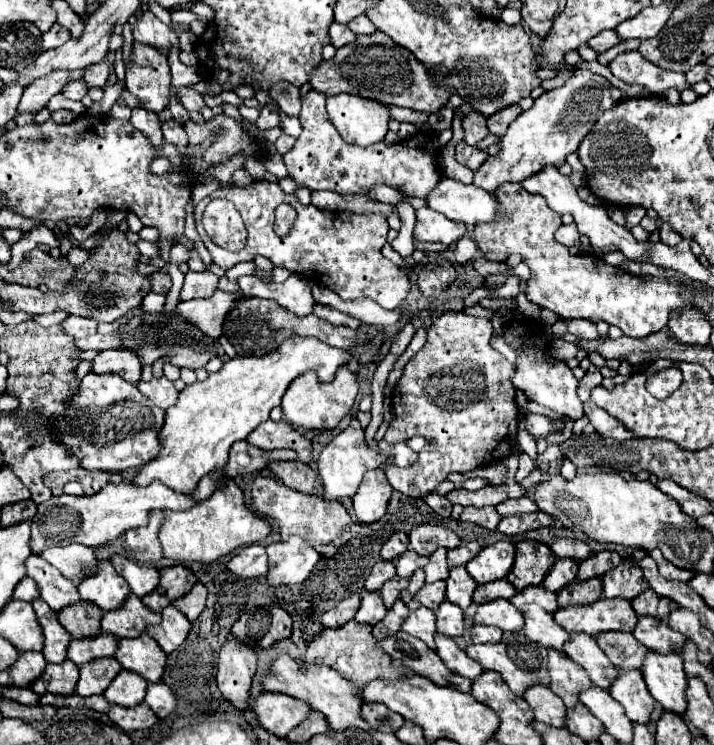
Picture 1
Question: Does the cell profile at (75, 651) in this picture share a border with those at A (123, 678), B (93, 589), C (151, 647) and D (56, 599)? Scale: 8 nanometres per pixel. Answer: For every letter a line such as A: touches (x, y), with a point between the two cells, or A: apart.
A: apart
B: apart
C: touches (115, 647)
D: apart

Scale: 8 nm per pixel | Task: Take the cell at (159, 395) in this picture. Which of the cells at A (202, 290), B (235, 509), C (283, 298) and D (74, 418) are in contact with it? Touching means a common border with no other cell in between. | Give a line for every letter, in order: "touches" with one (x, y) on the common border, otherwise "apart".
A: apart
B: apart
C: apart
D: touches (149, 398)

